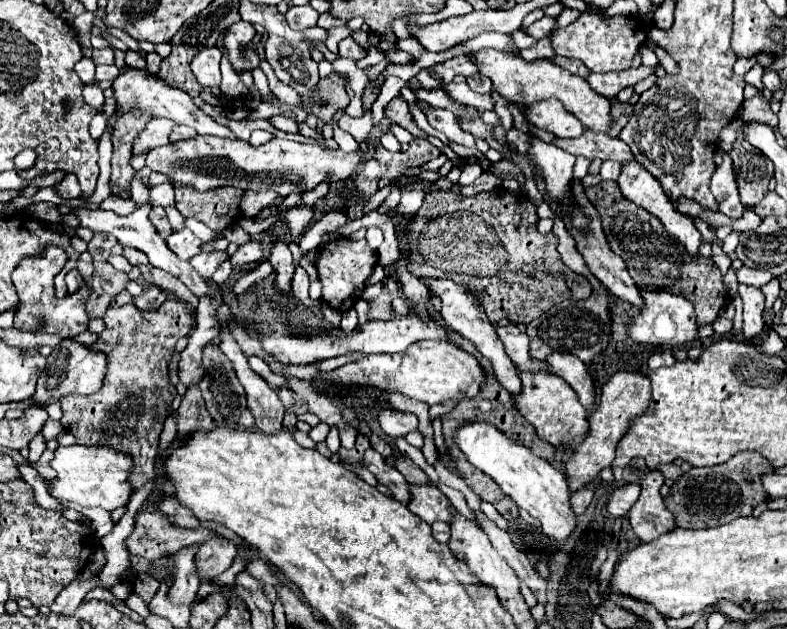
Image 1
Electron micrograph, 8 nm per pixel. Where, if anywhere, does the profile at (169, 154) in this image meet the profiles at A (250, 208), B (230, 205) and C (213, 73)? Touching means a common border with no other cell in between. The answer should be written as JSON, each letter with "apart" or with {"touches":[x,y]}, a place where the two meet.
{"A":{"touches":[263,191]},"B":{"touches":[208,190]},"C":"apart"}

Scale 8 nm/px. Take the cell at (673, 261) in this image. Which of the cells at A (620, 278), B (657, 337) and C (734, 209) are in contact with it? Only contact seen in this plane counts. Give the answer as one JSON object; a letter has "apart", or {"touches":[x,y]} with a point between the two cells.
{"A":{"touches":[607,239]},"B":{"touches":[688,301]},"C":"apart"}

